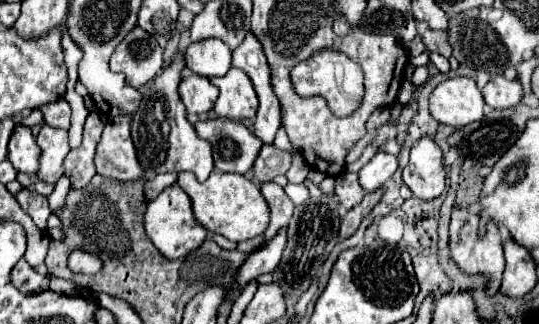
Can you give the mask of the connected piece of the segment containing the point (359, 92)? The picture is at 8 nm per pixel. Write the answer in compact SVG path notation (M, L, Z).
M317 52L311 60L297 64L291 72L291 78L301 96L325 96L328 106L337 116L349 116L355 106L359 106L359 96L363 96L363 72L341 52Z

